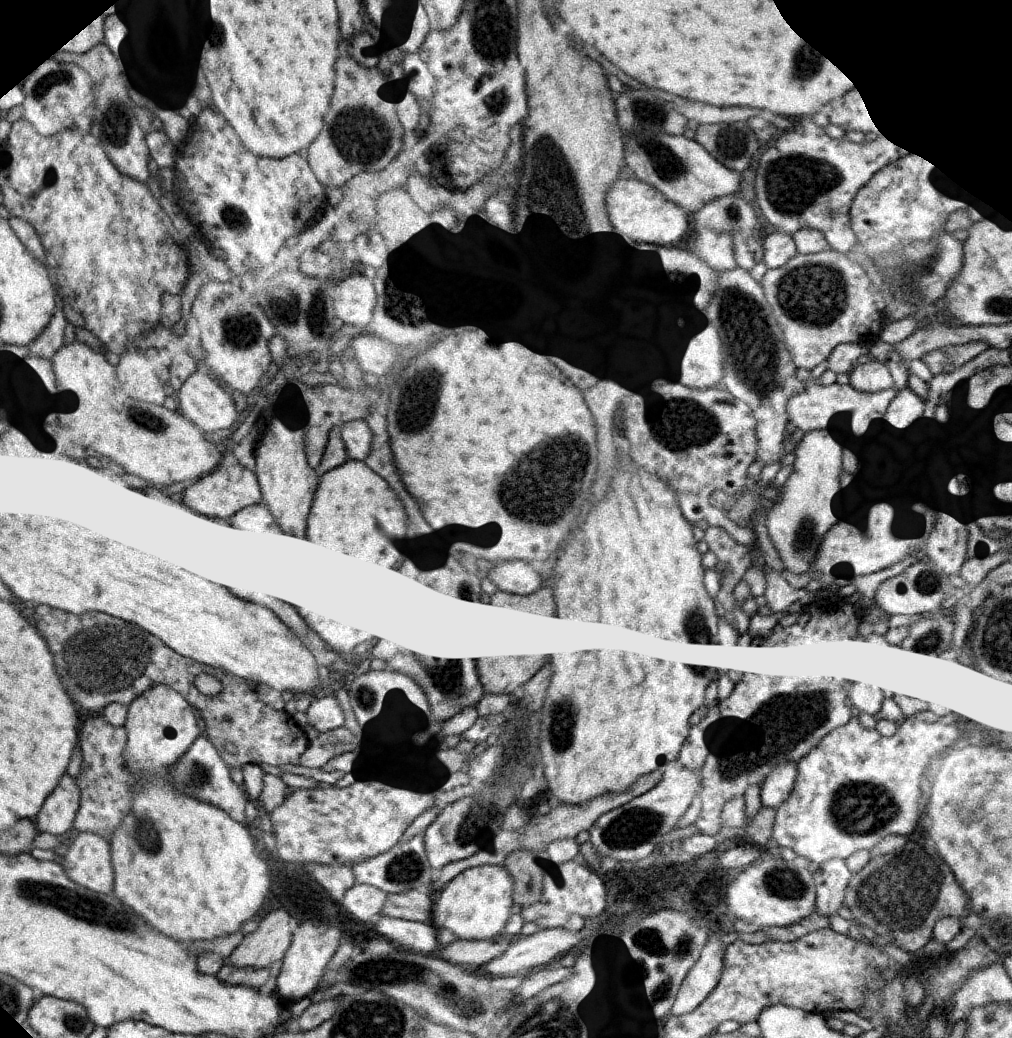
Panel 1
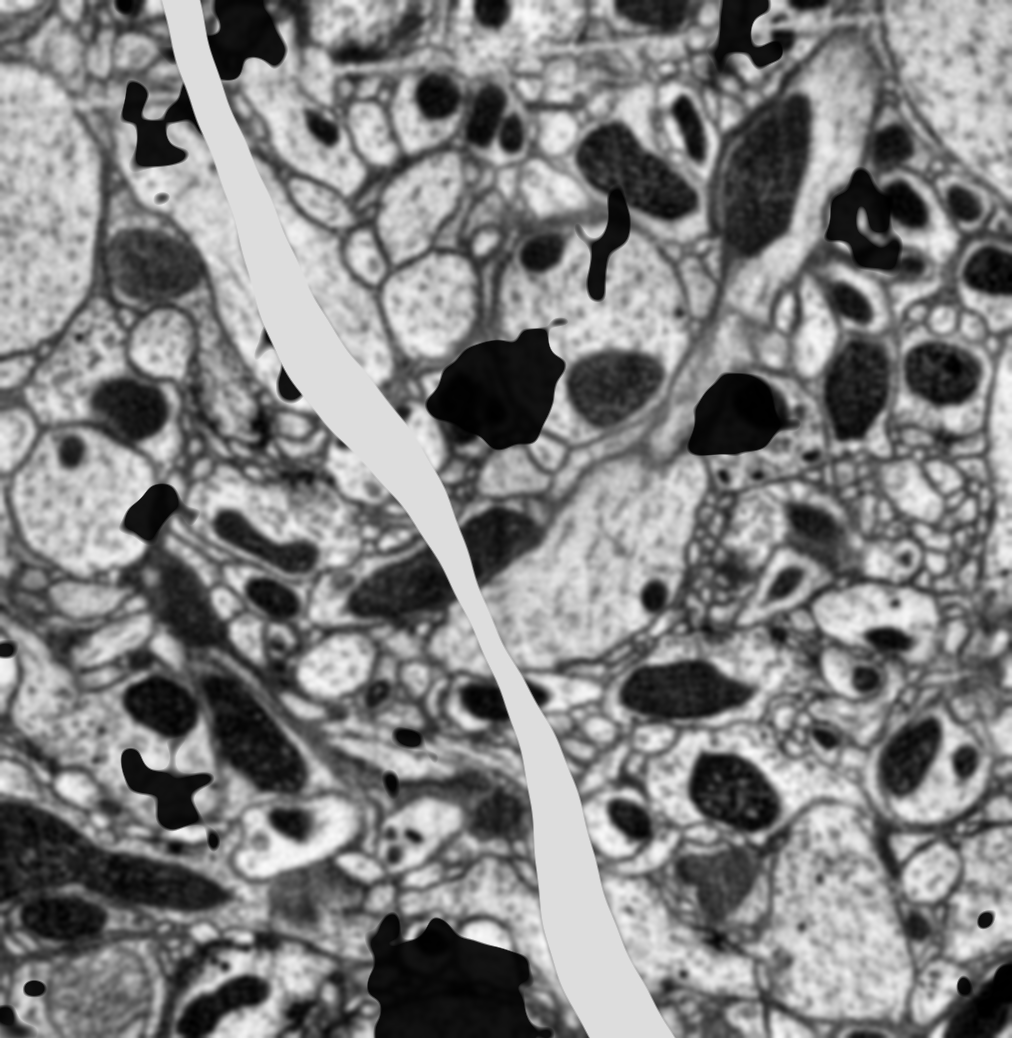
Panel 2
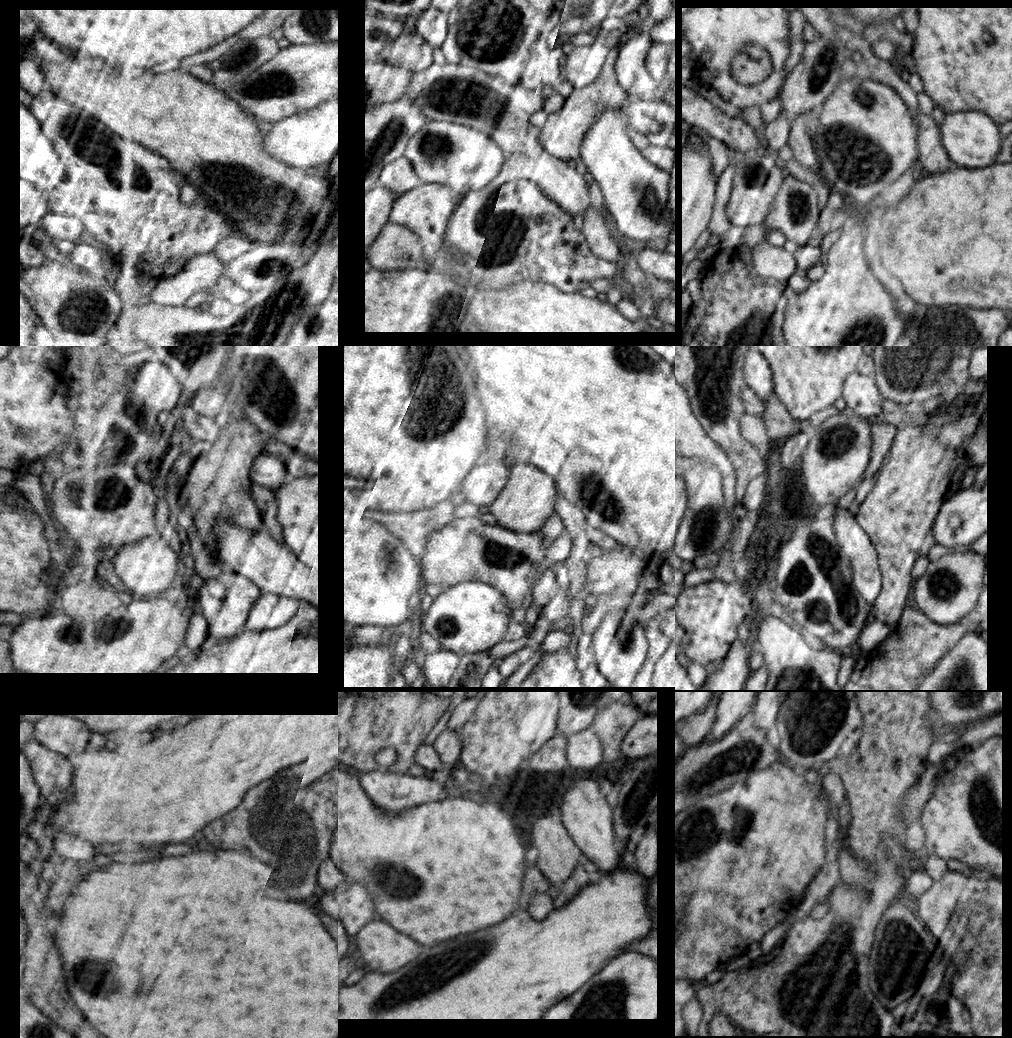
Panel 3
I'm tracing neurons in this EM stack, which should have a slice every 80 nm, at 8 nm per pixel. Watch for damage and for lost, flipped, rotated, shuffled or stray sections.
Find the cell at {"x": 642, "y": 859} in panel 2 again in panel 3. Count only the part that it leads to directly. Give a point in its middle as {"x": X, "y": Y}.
{"x": 861, "y": 397}

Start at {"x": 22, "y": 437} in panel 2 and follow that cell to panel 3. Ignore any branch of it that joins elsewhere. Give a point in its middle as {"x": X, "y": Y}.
{"x": 381, "y": 948}

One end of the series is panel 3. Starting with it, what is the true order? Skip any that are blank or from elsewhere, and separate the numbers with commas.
3, 1, 2

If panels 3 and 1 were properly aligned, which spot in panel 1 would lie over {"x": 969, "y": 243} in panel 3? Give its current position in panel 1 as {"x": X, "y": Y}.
{"x": 1001, "y": 831}

